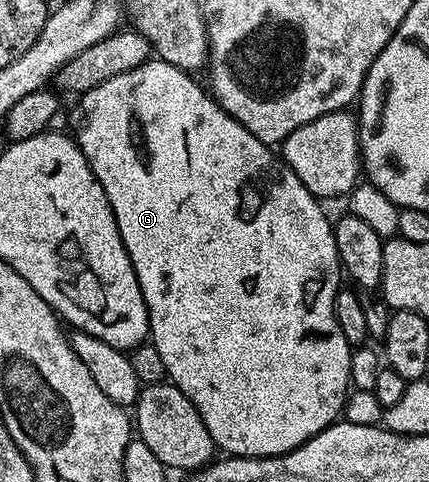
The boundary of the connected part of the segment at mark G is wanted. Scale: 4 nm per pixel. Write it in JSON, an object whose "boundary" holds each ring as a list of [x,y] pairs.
{"boundary":[[[150,59],[142,67],[134,67],[134,71],[126,71],[126,75],[114,75],[114,79],[106,79],[106,83],[86,91],[77,100],[80,102],[76,105],[76,119],[74,115],[74,127],[76,123],[74,140],[78,142],[80,149],[86,155],[86,159],[98,179],[98,183],[102,183],[102,187],[106,191],[106,199],[114,211],[114,219],[118,223],[118,231],[122,235],[122,243],[130,255],[130,263],[134,267],[134,275],[138,275],[138,287],[142,287],[142,299],[146,303],[146,311],[148,312],[150,344],[157,349],[158,354],[162,357],[167,373],[167,380],[180,388],[190,403],[197,409],[202,423],[206,425],[206,430],[213,437],[213,443],[217,450],[234,457],[277,457],[283,453],[294,451],[302,443],[306,443],[311,437],[318,435],[318,431],[322,431],[328,425],[333,424],[343,414],[344,403],[348,399],[352,384],[350,365],[354,349],[353,346],[348,344],[346,335],[342,335],[342,327],[338,327],[338,319],[334,315],[334,299],[342,288],[342,282],[340,282],[340,277],[342,281],[342,268],[340,256],[338,255],[338,247],[334,243],[333,222],[331,220],[327,221],[324,218],[324,209],[320,206],[323,204],[305,187],[302,179],[298,179],[298,175],[294,175],[294,171],[290,171],[290,167],[285,165],[283,160],[277,159],[269,146],[263,145],[258,139],[254,139],[254,135],[250,135],[250,131],[246,131],[246,127],[242,127],[242,123],[238,123],[233,119],[217,103],[216,98],[212,96],[211,92],[203,84],[200,86],[195,79],[196,77],[191,72],[184,72],[178,67],[159,59]]]}

